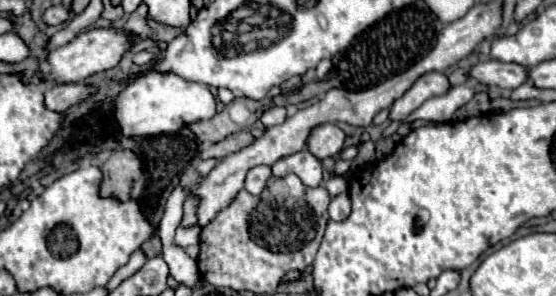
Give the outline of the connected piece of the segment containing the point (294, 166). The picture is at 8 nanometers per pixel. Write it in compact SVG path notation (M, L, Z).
M301 150L297 154L293 154L293 156L287 156L287 158L279 160L279 162L275 162L271 168L273 168L273 176L277 176L277 178L283 178L289 172L293 172L307 186L319 186L323 182L323 176L321 176L323 174L321 160L317 160L307 150Z

